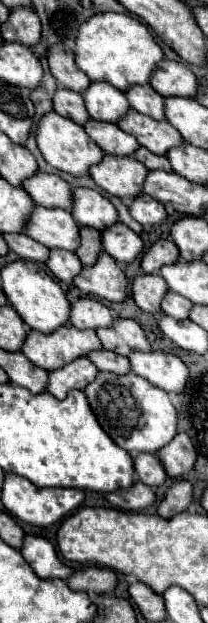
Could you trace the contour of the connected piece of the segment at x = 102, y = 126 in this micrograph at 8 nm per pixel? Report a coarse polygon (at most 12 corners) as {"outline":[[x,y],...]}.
{"outline":[[89,119],[83,129],[103,153],[133,155],[133,135],[115,123]]}

